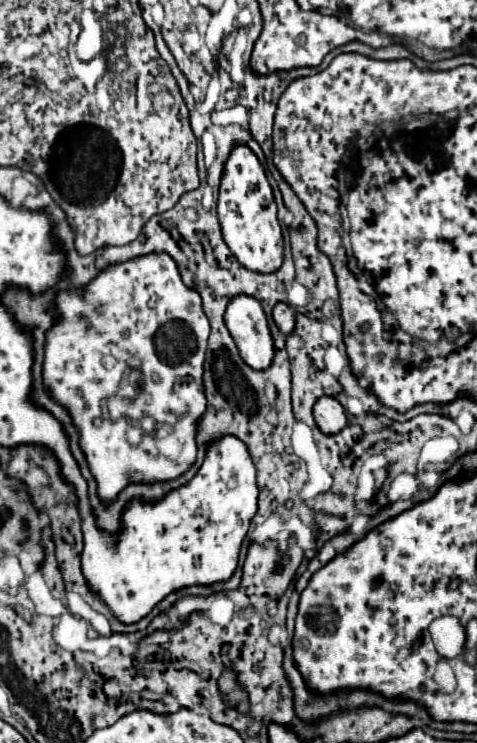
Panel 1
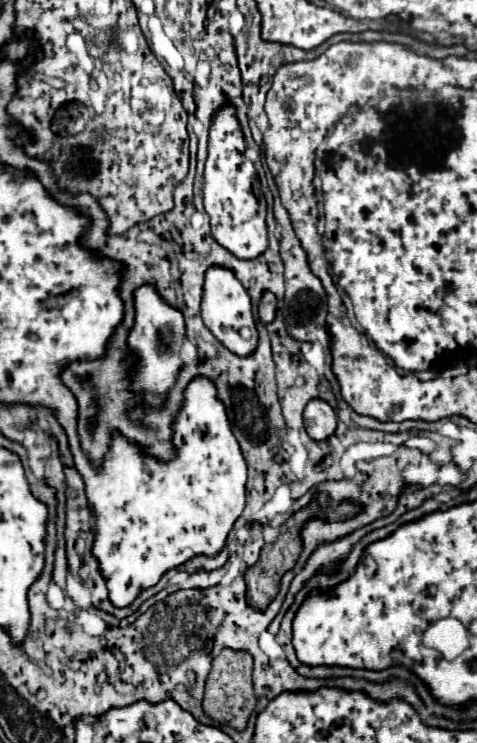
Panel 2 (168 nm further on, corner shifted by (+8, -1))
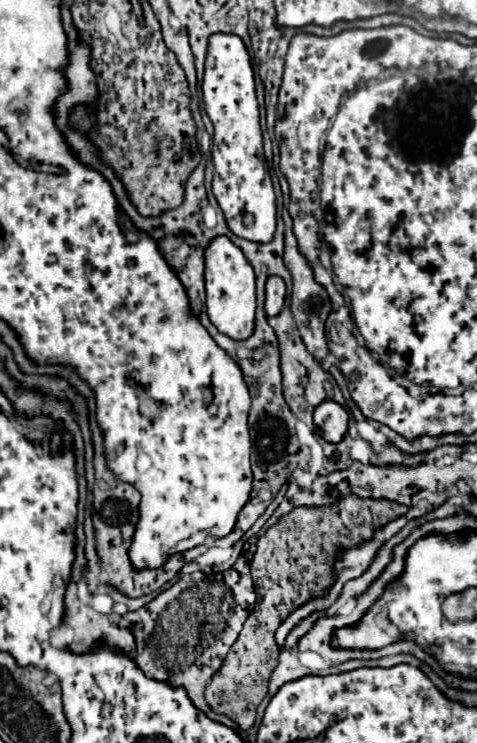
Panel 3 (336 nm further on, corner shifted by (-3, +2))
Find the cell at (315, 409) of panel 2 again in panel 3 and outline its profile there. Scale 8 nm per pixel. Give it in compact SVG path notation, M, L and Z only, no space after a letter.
M325 400L323 404L319 404L319 408L315 408L313 420L315 420L317 432L327 442L333 442L333 444L341 442L345 432L348 431L348 413L343 410L343 406L335 404L333 400Z

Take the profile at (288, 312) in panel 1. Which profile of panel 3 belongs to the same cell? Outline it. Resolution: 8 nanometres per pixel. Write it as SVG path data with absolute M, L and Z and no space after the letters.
M269 276L265 286L265 312L267 316L277 316L285 302L285 282L279 276Z

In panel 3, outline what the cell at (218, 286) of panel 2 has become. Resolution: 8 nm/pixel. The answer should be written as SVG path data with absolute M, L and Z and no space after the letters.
M227 236L213 238L205 248L205 290L207 312L215 328L233 340L245 340L255 326L255 274L241 252Z

